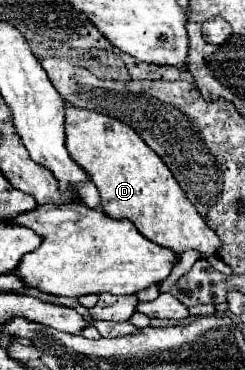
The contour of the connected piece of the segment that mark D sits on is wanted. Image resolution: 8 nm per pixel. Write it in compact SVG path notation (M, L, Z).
M68 107L66 149L98 187L100 205L108 217L132 221L146 239L174 251L178 257L184 251L194 249L200 253L200 259L208 259L222 247L222 241L198 215L174 175L170 175L170 169L140 139L140 135L122 121L102 113Z

